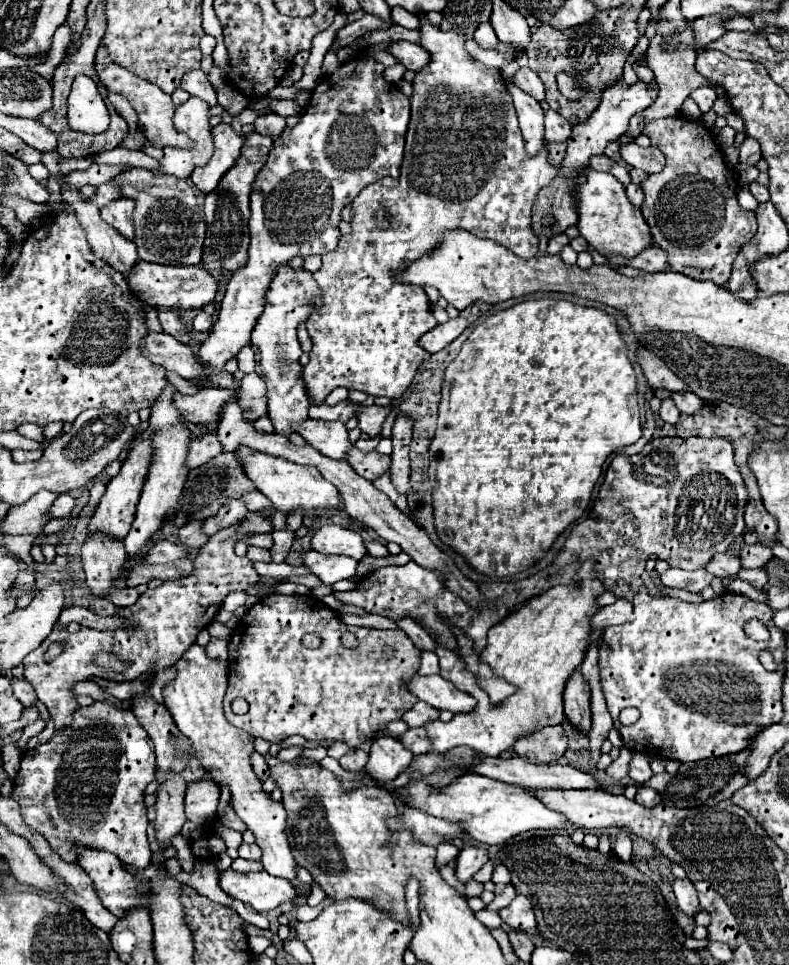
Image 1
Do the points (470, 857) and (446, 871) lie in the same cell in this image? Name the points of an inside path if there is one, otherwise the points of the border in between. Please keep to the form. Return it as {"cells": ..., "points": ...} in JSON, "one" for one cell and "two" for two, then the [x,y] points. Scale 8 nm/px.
{"cells":"two","points":[[453,863],[454,873],[457,877],[457,880],[462,885],[465,885]]}

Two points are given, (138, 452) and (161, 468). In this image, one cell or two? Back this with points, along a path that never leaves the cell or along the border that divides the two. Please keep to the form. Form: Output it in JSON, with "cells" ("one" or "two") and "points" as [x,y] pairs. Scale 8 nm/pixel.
{"cells":"two","points":[[139,501],[142,487],[144,487],[146,482],[146,475],[149,475],[151,456],[154,455],[154,449],[150,445],[151,431],[149,429]]}

